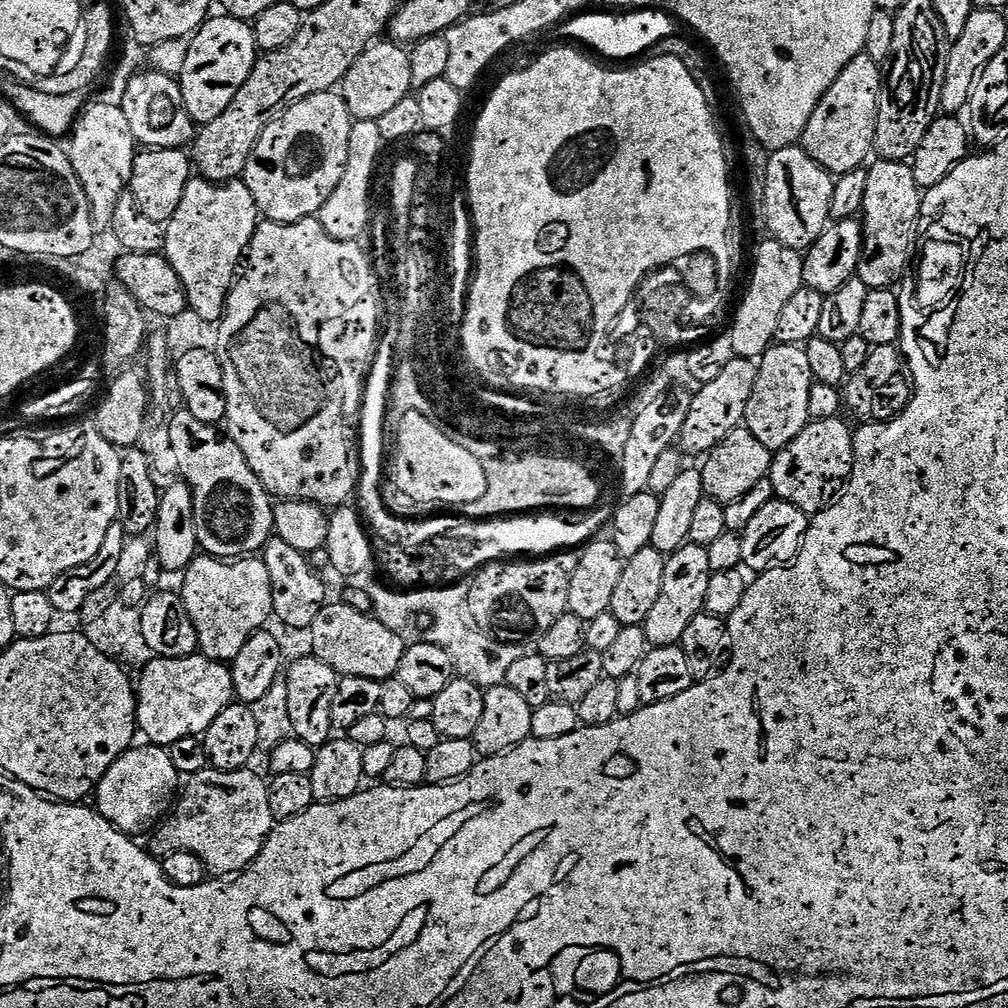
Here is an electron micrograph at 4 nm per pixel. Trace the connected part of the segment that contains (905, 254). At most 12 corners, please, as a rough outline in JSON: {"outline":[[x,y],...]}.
{"outline":[[877,159],[862,209],[868,289],[899,285],[918,251],[911,163]]}

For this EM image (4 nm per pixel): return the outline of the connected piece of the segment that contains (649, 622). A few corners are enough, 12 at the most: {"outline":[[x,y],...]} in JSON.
{"outline":[[705,545],[667,557],[661,597],[642,625],[649,645],[680,644],[704,611]]}

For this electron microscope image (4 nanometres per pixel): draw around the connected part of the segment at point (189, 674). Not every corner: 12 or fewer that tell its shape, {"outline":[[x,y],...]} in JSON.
{"outline":[[152,658],[136,722],[152,746],[203,737],[233,703],[232,669]]}

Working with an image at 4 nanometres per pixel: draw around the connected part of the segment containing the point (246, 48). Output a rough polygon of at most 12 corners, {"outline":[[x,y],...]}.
{"outline":[[205,20],[178,75],[200,126],[228,109],[258,59],[253,25]]}

